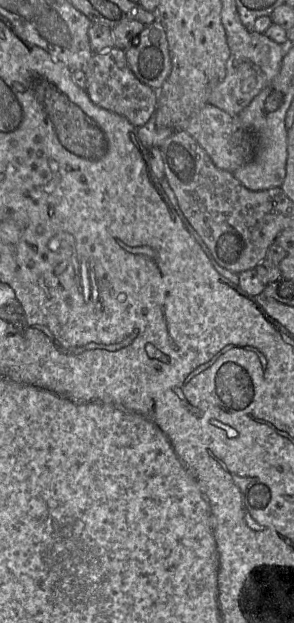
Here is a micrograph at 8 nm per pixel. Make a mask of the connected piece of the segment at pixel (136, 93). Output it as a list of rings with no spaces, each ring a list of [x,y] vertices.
[[[113,47],[94,53],[82,70],[86,75],[85,91],[97,106],[125,117],[135,128],[143,126],[153,117],[157,92],[136,78],[128,66],[124,50]]]

